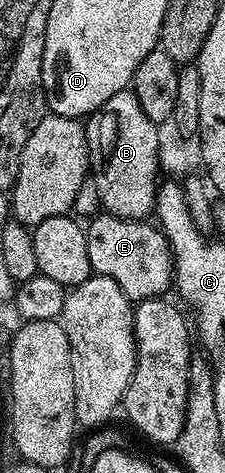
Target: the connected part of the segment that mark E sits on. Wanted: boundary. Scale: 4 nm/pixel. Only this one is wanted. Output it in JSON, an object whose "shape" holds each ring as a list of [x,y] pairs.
{"shape":[[[99,214],[89,221],[85,225],[86,229],[86,241],[88,242],[88,262],[90,263],[91,269],[97,275],[100,276],[111,276],[116,282],[116,286],[120,286],[120,290],[124,290],[124,294],[132,302],[140,300],[157,300],[167,295],[166,291],[171,291],[174,283],[174,255],[170,253],[170,244],[166,240],[165,234],[162,229],[155,226],[153,223],[147,222],[146,220],[119,220],[117,216],[111,216],[109,214]]]}

